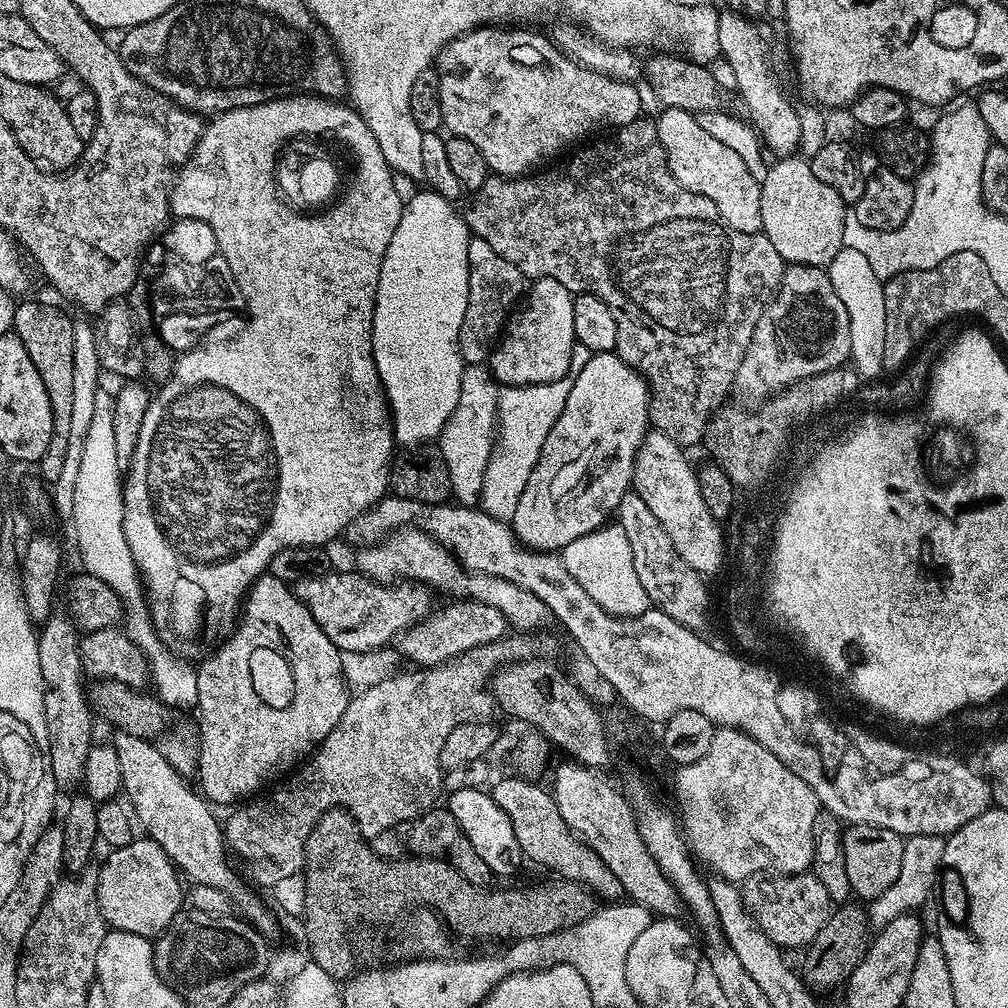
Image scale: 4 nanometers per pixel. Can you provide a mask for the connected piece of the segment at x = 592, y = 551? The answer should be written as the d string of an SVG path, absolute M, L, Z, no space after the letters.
M609 522L583 538L574 538L574 542L562 550L562 555L566 570L578 578L578 586L582 586L602 610L615 616L637 616L649 608L648 595L634 570L634 554L630 554L626 530L622 530L619 522Z

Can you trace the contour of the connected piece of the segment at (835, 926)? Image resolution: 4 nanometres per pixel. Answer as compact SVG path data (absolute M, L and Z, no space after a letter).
M844 902L833 907L826 926L818 930L818 938L814 938L814 942L803 953L802 979L817 993L828 992L836 987L839 989L847 984L850 974L854 974L858 962L862 962L868 945L872 942L874 932L868 923L867 911L859 903L852 903L856 902Z

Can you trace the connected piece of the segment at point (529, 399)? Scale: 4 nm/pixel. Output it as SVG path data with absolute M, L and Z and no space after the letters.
M565 378L549 384L501 387L496 411L496 438L480 491L479 507L483 512L505 522L511 521L514 506L518 506L518 498L522 498L522 490L526 490L526 482L538 462L538 454L542 454L542 442L546 442L550 426L558 422L558 414L562 414L566 406L571 385L571 379Z

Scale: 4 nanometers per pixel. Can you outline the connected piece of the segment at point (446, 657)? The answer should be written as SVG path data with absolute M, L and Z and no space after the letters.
M467 598L448 602L445 608L437 607L431 616L427 616L413 628L401 632L395 641L397 648L408 660L413 660L413 665L426 668L436 668L440 664L447 664L474 646L482 646L483 643L494 642L502 639L509 631L508 620L502 614L502 610L494 610L494 606L486 606L477 600Z

